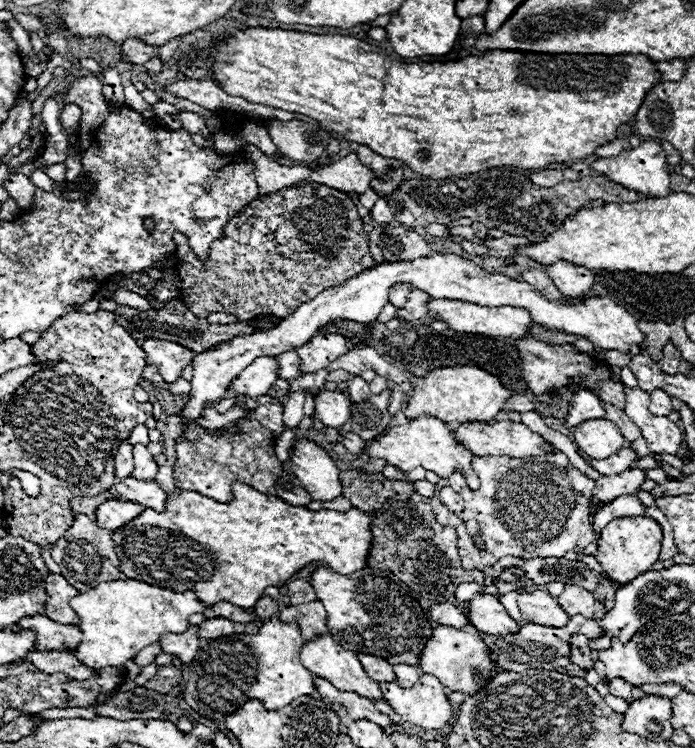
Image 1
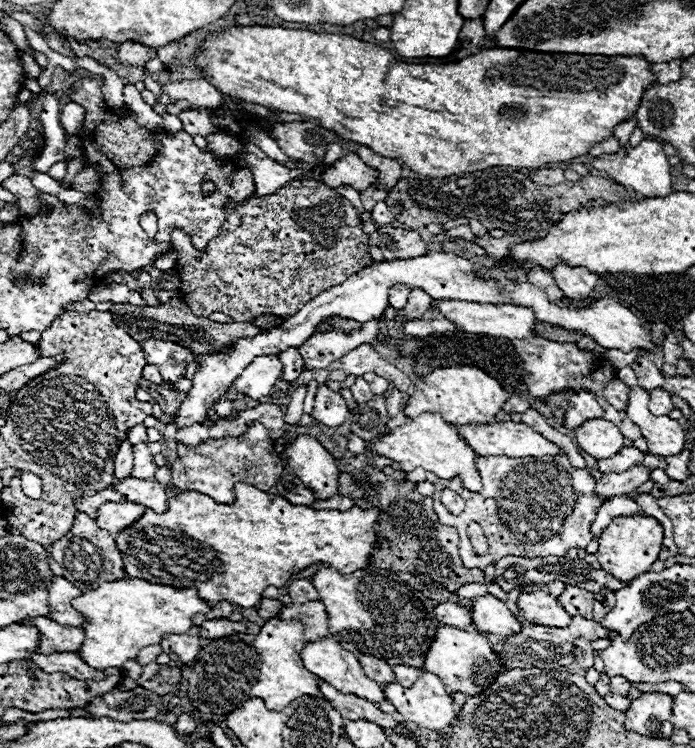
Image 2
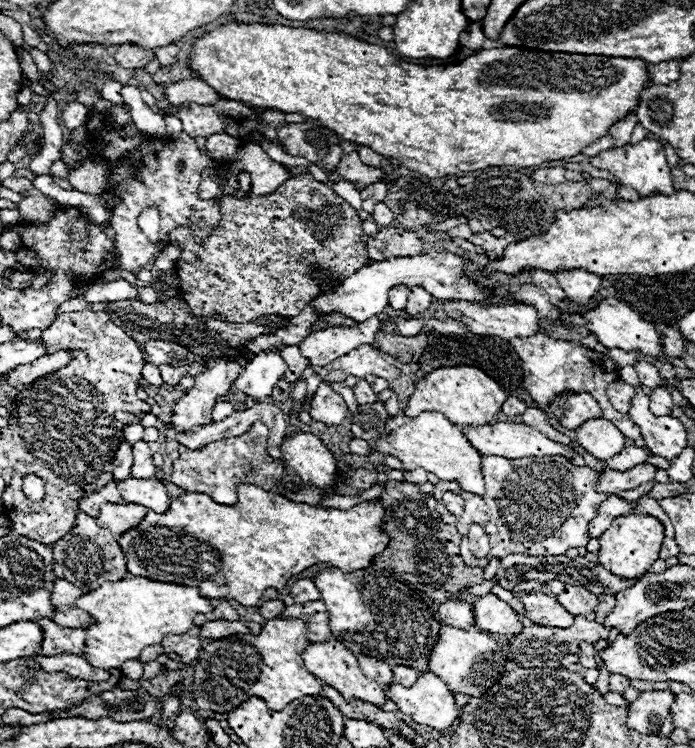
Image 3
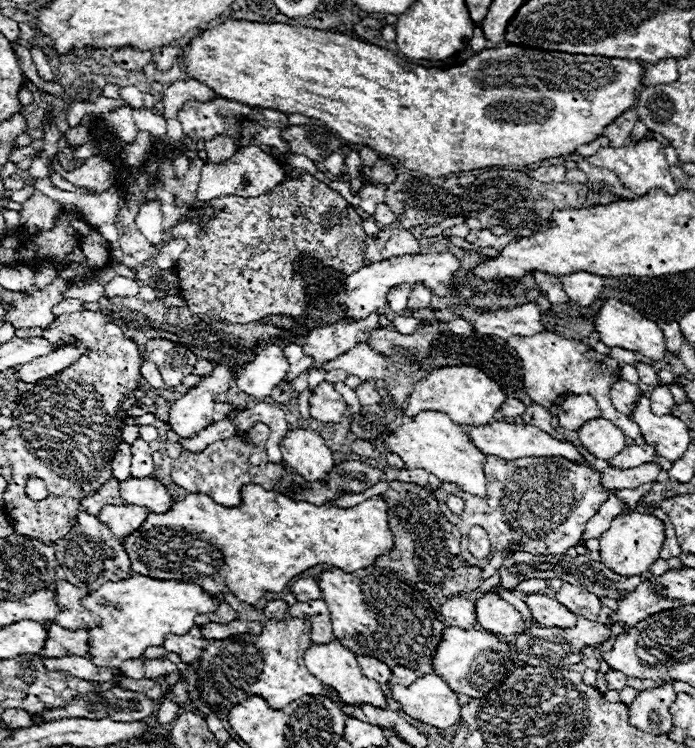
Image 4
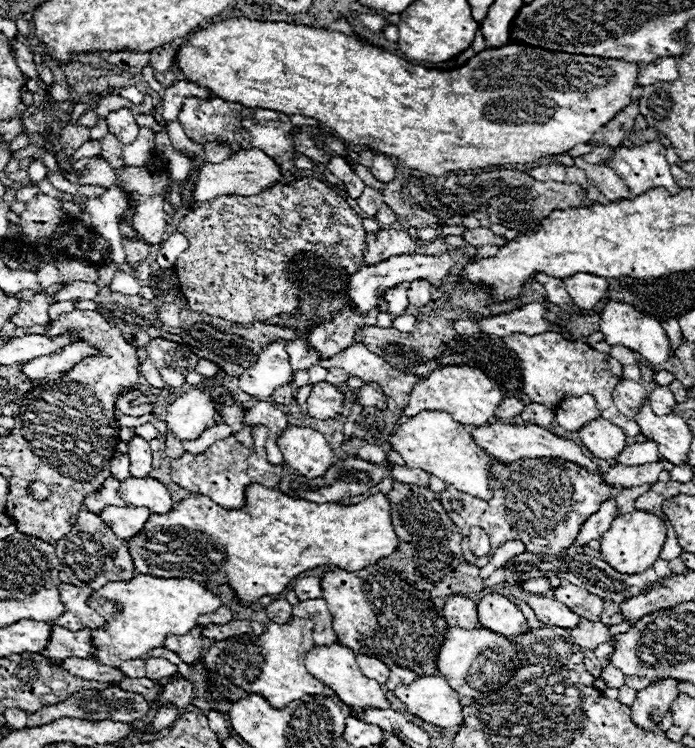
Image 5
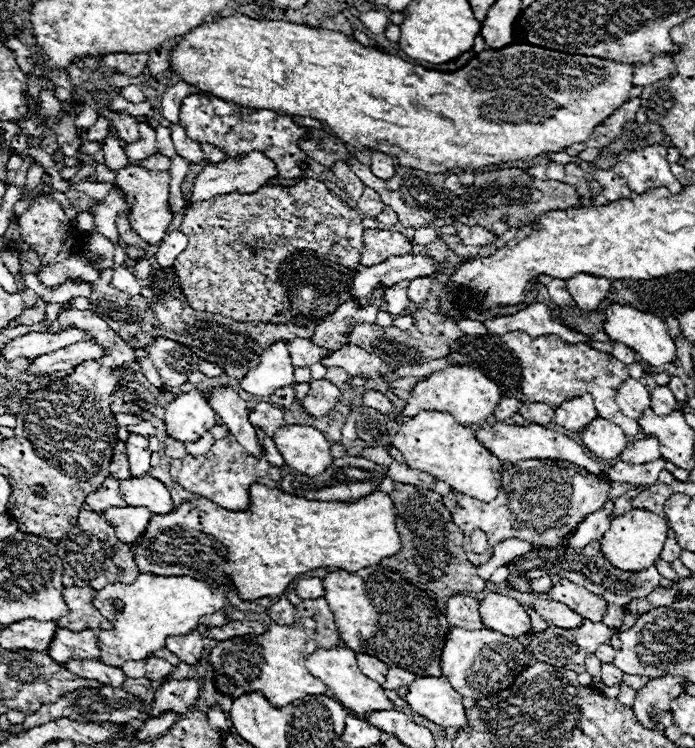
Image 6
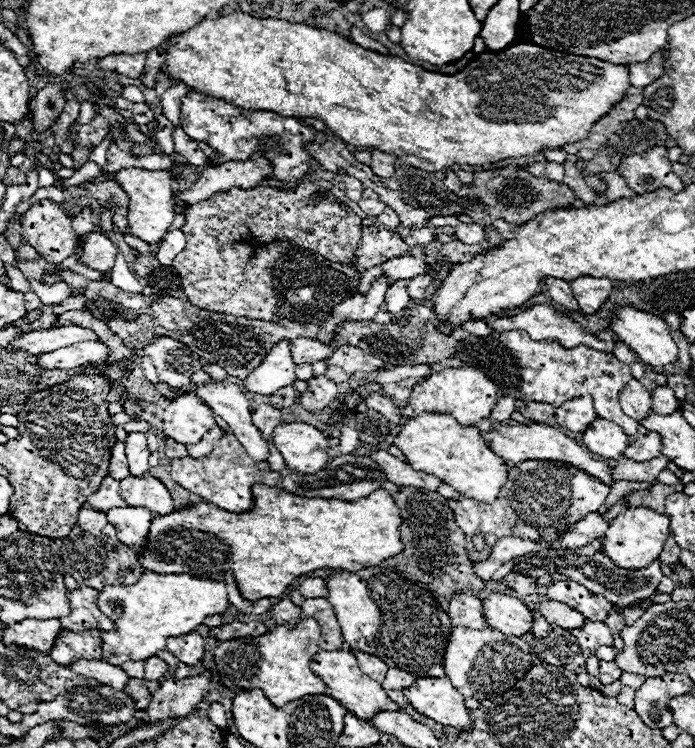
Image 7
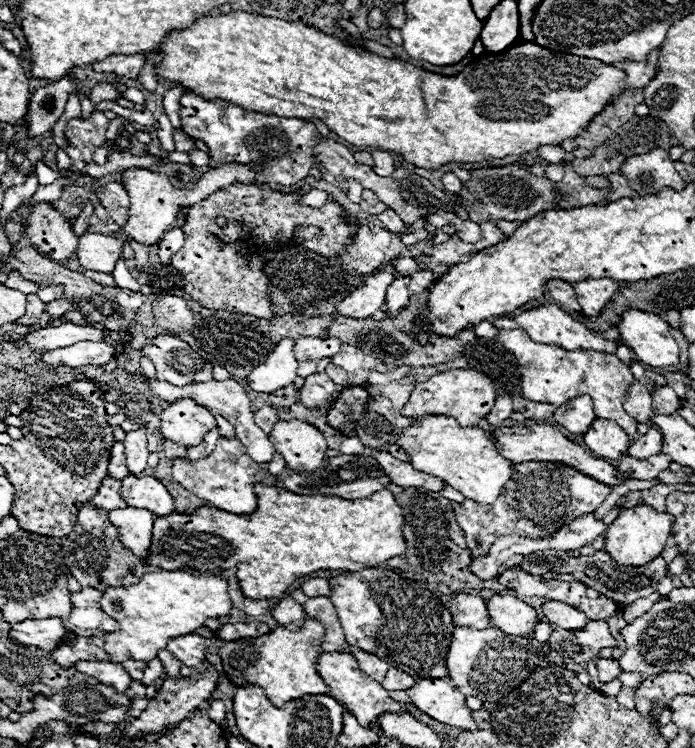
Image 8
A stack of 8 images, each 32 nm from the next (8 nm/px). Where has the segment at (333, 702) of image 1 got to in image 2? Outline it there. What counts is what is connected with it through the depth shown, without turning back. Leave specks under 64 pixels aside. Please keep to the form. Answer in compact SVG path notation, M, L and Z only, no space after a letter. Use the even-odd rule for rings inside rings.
M320 682L320 694L342 714L344 720L356 720L356 718L368 718L368 722L376 722L380 728L396 728L400 722L392 718L392 714L382 712L376 704L356 698L356 696L344 696L334 686Z

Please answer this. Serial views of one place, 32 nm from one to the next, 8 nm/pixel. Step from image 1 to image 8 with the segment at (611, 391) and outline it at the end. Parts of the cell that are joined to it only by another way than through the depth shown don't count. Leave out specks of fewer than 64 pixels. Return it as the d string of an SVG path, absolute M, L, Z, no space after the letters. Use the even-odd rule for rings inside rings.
M634 380L632 382L632 388L630 388L630 394L624 402L624 410L636 418L636 422L642 422L642 424L648 424L650 418L654 416L654 408L652 408L652 394L638 382Z

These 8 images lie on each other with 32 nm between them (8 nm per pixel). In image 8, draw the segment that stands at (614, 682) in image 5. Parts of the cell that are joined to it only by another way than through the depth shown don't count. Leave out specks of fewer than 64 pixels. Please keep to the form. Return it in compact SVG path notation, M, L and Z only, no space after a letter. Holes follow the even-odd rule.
M598 658L596 660L596 668L598 668L598 676L600 676L600 682L610 682L612 678L618 676L620 672L620 666L616 660L606 660L606 658Z

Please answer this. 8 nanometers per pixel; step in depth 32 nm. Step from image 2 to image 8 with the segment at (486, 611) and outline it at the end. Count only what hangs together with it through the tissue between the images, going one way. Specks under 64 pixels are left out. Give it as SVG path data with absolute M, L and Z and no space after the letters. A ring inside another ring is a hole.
M494 594L488 600L488 614L496 628L500 628L504 634L514 636L532 634L534 626L542 620L536 608L510 594Z

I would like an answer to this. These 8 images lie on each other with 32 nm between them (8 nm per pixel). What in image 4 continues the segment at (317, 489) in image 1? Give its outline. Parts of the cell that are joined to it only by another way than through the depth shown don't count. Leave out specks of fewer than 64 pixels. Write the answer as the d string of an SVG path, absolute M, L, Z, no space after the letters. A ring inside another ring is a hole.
M294 428L288 430L280 442L282 458L286 466L292 466L302 478L324 482L334 466L332 450L324 438L314 430Z

